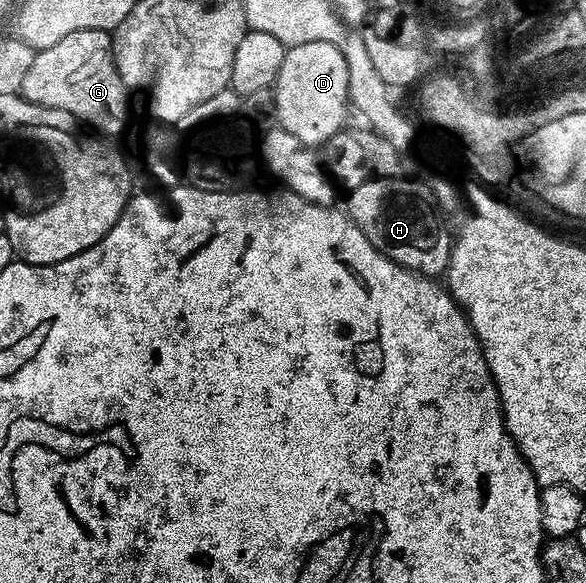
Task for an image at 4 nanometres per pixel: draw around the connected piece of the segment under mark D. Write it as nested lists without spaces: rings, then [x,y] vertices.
[[[314,41],[294,46],[289,53],[289,73],[297,111],[297,133],[307,143],[331,141],[347,125],[351,113],[353,70],[342,50],[333,43]]]

